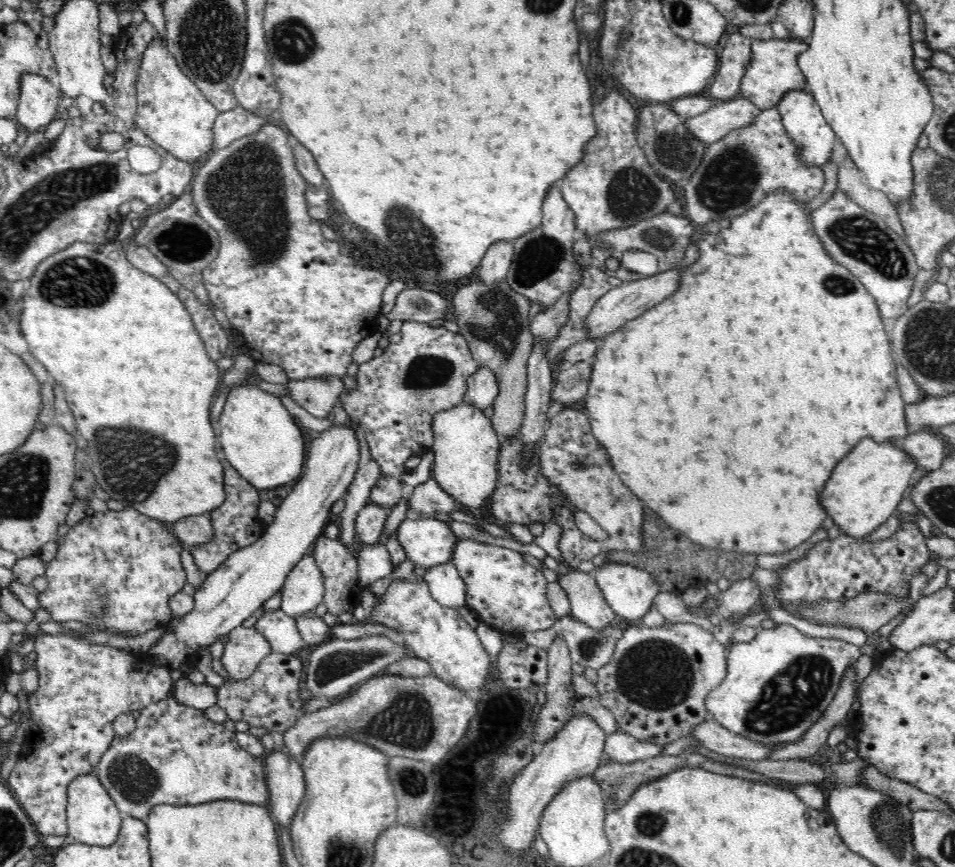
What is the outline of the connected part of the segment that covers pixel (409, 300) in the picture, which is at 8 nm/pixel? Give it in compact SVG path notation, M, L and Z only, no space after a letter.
M406 288L396 299L396 303L386 317L389 321L412 320L422 323L434 322L451 315L450 300L444 299L438 293L421 288Z

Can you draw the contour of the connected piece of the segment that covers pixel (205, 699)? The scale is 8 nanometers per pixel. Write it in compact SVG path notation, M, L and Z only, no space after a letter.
M188 678L172 680L171 696L178 699L182 704L203 711L210 706L216 706L216 702L218 702L216 687L206 682L201 685L194 684Z

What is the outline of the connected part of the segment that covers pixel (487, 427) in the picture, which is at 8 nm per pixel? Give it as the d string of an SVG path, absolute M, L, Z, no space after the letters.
M464 399L450 409L439 410L431 414L431 434L434 435L434 444L431 445L431 449L436 457L431 466L431 476L457 501L463 510L468 513L470 510L482 512L485 509L485 502L495 486L496 458L498 458L500 440L491 419L488 419L483 411L478 409L478 406Z

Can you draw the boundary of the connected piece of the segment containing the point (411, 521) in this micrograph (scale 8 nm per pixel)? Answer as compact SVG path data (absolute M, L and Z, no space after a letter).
M434 516L407 518L396 530L396 537L406 556L416 567L432 568L451 562L458 542L453 529Z

